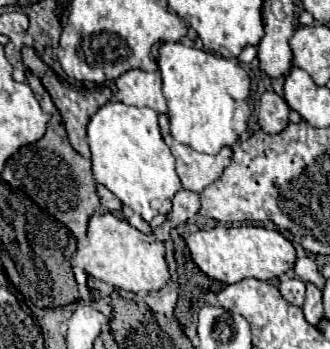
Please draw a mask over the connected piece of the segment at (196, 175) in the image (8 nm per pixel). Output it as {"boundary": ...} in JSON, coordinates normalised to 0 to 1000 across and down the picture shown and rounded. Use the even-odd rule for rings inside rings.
{"boundary":[[[536,407],[518,413],[518,436],[536,458],[536,504],[548,510],[555,539],[579,550],[615,550],[621,533],[652,521],[694,470],[700,441],[694,424],[676,424],[664,441],[633,447]]]}

